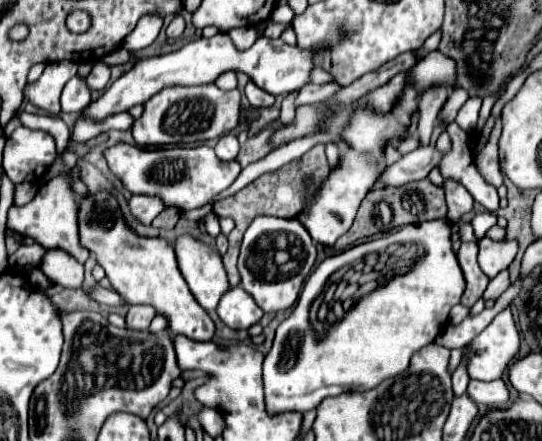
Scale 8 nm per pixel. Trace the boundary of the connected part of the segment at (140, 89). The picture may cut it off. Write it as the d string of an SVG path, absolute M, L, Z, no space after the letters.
M197 29L198 40L184 44L180 50L154 58L136 60L134 66L124 76L120 76L96 102L92 102L84 110L84 114L96 120L104 120L110 114L126 112L136 104L144 104L148 98L152 98L158 90L164 90L166 86L212 84L220 74L228 70L246 74L256 86L260 86L272 96L286 96L298 92L302 86L310 82L310 72L316 68L316 60L314 60L316 54L330 50L330 42L318 42L312 48L300 48L300 46L284 44L284 40L270 40L270 38L258 38L248 50L238 50L226 32L216 34L214 38L199 38L201 36L202 30Z

